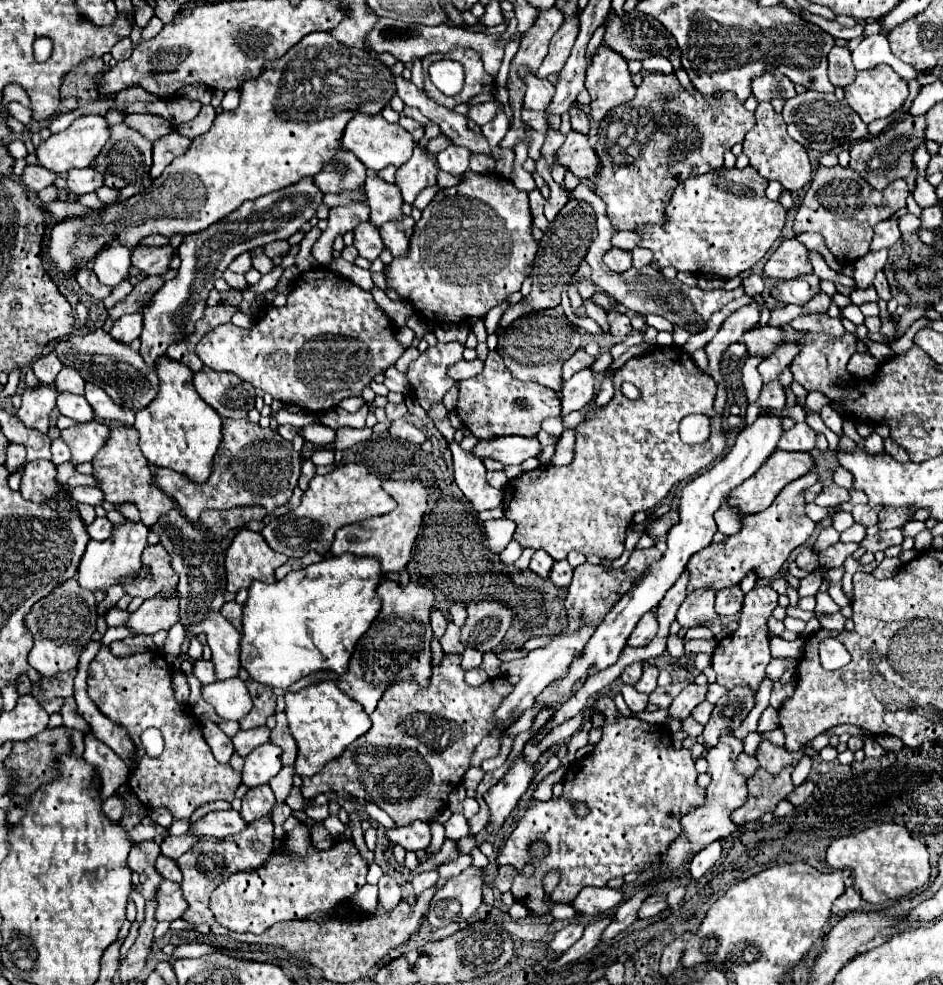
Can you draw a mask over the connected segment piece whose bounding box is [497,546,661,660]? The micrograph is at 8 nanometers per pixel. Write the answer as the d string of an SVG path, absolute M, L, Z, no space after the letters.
M651 546L651 548L647 548L647 550L637 550L637 548L635 548L635 550L631 552L631 556L629 556L629 562L627 562L623 568L611 568L611 566L589 564L589 562L577 566L577 568L575 568L575 574L573 574L573 580L571 580L571 586L569 586L569 594L567 594L567 598L565 598L565 610L567 610L567 620L569 620L567 630L561 630L561 632L557 632L557 634L551 634L551 636L533 636L531 640L525 642L523 648L519 648L519 650L505 650L503 654L497 654L497 656L499 656L501 660L521 658L521 656L525 656L527 652L531 652L533 648L541 648L543 644L547 644L547 642L551 642L553 638L563 636L563 634L567 634L567 632L577 632L577 630L583 628L583 626L593 626L593 628L597 628L597 626L603 622L605 614L607 614L607 612L619 602L619 598L631 588L631 584L633 584L639 576L643 576L643 572L647 572L647 568L649 568L653 562L657 562L657 560L661 560L661 552L659 552L655 546Z

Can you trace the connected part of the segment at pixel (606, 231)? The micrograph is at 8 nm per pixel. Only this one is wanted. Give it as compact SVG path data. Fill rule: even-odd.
M580 183L572 192L573 196L580 201L589 202L592 204L597 217L597 229L599 231L595 242L591 244L589 252L587 252L587 262L591 266L591 274L593 274L593 282L607 292L609 296L613 296L619 304L623 304L627 310L633 310L639 316L647 316L647 314L657 314L667 318L671 324L677 322L677 326L685 326L685 330L689 330L689 334L697 332L697 326L701 322L709 322L711 314L721 310L727 302L731 302L733 298L743 296L743 286L735 288L735 290L713 290L713 292L705 292L701 288L691 288L685 286L679 280L667 280L661 272L653 270L651 266L643 266L643 268L631 268L627 272L613 272L603 264L603 249L610 249L611 238L615 232L610 219L606 214L606 205L589 187ZM693 326L693 328L691 328Z

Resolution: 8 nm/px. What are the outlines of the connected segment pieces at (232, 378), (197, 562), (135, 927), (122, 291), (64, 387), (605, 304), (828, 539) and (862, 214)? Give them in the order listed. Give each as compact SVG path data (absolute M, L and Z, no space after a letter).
M201 368L193 378L199 396L223 418L243 420L255 408L255 388L233 372Z
M175 508L159 518L159 522L151 528L161 536L161 544L167 548L167 552L173 558L173 568L179 574L177 590L181 594L179 606L181 606L181 624L185 628L195 628L195 634L205 632L207 642L211 648L211 662L215 664L215 678L217 680L229 680L239 676L239 638L241 634L219 614L219 608L223 606L223 594L225 594L225 552L215 540L215 536L207 536L203 530L195 530L193 524L181 516Z
M135 920L130 927L129 934L126 937L125 941L123 942L123 946L121 947L121 952L120 952L120 958L119 960L123 960L125 958L129 948L133 945L135 942L137 936L138 936L138 931L139 931L139 924Z
M129 280L123 281L121 284L112 289L111 294L103 300L106 308L111 308L117 302L123 300L133 289Z
M63 368L59 372L59 376L53 382L53 388L61 394L61 392L69 392L69 394L77 394L83 396L83 388L85 388L85 380L73 370L73 368Z
M597 292L591 296L591 300L601 306L605 312L607 312L607 324L609 324L609 334L611 336L617 336L617 338L623 338L627 336L633 328L631 328L631 322L625 314L621 314L619 310L615 310L615 306L611 304L609 296L599 296L597 298Z
M825 528L825 530L821 530L819 532L819 536L817 536L817 542L813 544L813 552L823 552L823 550L827 550L829 546L833 546L835 542L839 542L839 534L833 530L833 528Z
M819 166L811 186L799 206L795 218L795 232L817 232L825 238L825 246L835 256L835 260L843 266L853 266L859 258L869 254L869 246L873 240L873 226L881 220L891 218L899 208L905 206L905 198L909 194L909 186L905 180L895 180L881 192L875 192L867 184L851 172L851 168Z

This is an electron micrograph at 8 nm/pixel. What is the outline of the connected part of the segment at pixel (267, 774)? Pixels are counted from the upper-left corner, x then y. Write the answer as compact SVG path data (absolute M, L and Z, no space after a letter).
M267 742L245 756L243 784L249 788L267 784L281 770L281 748Z

